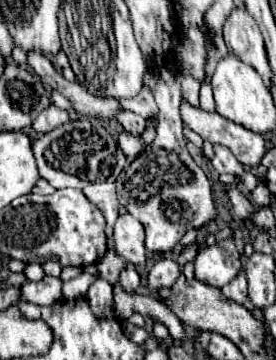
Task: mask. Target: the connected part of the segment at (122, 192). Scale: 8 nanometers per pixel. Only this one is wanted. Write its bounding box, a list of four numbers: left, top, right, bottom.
[117,63,219,253]

